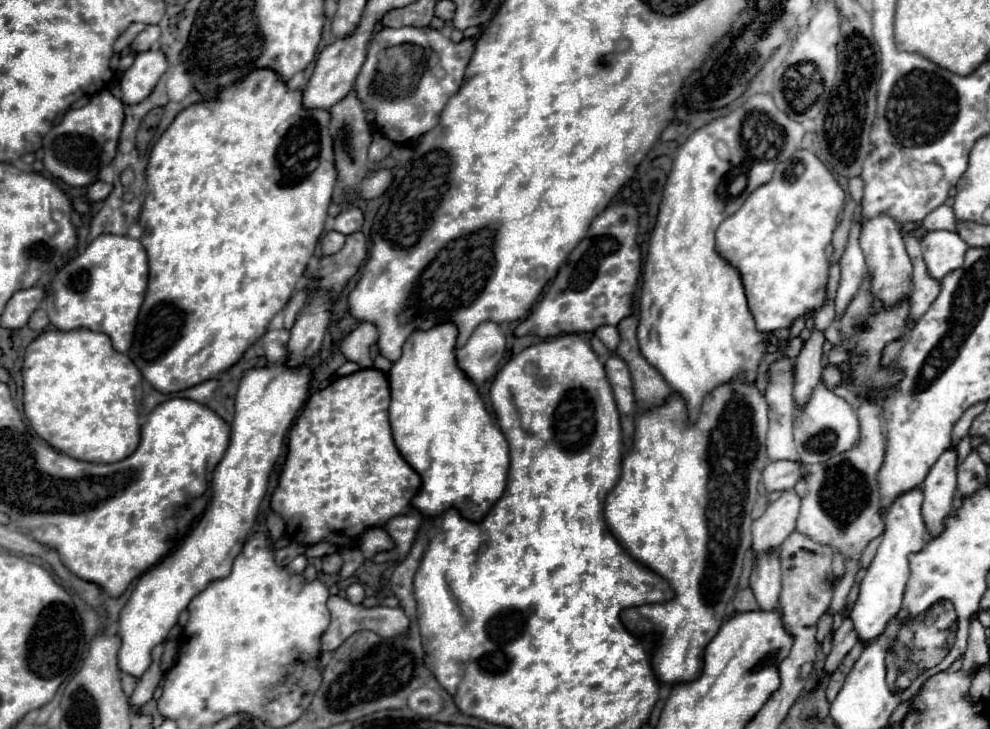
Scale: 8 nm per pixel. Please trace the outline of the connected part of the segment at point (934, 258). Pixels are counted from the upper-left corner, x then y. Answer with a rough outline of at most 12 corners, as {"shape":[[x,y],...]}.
{"shape":[[932,231],[922,243],[928,275],[940,281],[964,263],[958,233]]}

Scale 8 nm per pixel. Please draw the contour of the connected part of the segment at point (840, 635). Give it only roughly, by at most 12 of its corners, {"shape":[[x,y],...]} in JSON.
{"shape":[[844,619],[832,637],[824,673],[832,675],[856,643],[854,625]]}

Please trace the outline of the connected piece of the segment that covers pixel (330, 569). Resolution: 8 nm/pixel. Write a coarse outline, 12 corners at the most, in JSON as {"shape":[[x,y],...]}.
{"shape":[[338,553],[322,557],[322,571],[326,575],[338,573],[342,557]]}

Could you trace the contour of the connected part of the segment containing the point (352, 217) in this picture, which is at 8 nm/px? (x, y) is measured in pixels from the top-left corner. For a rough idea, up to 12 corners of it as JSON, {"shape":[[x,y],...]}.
{"shape":[[358,207],[344,209],[334,229],[352,235],[362,229],[364,215]]}

